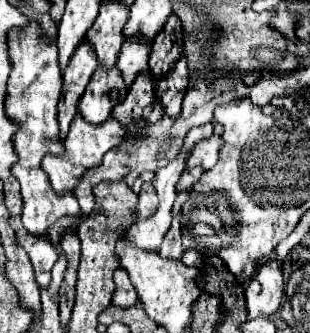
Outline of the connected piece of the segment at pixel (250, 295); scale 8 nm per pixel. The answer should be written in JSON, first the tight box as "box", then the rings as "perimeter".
{"box":[245,253,285,317],"perimeter":[[[273,253],[265,265],[257,271],[257,275],[245,285],[245,303],[249,317],[273,315],[283,301],[285,293],[285,277],[281,265],[277,261],[277,253]]]}

